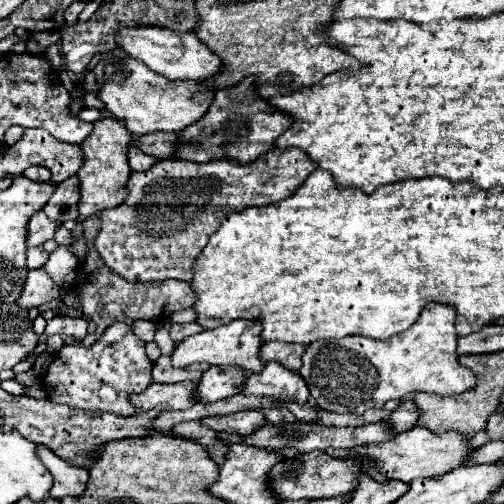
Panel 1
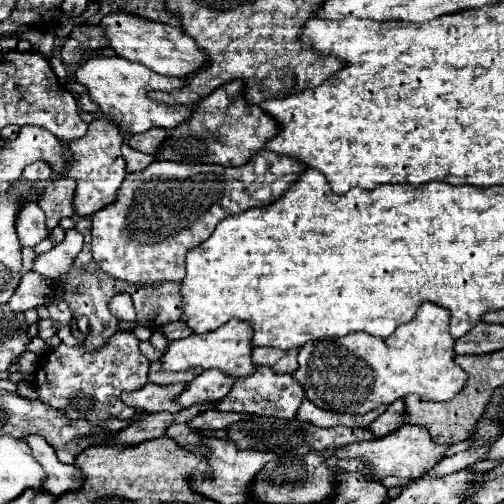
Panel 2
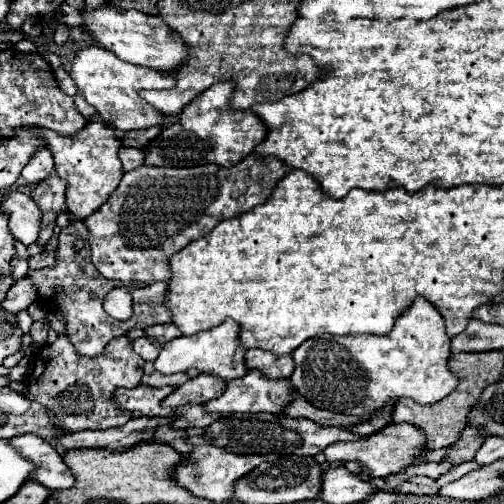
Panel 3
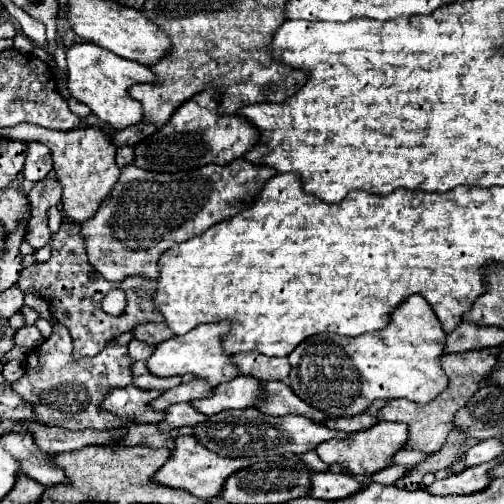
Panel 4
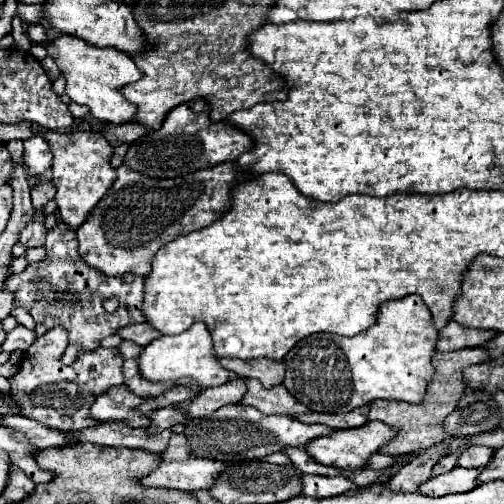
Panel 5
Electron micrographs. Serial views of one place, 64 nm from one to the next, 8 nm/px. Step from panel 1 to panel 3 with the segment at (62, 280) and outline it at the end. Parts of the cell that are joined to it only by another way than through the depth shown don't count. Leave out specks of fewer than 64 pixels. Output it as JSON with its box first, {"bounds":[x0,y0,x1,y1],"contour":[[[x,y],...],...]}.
{"bounds":[28,252,56,268],"contour":[[[54,252],[52,254],[36,254],[36,256],[30,256],[28,266],[30,268],[46,268],[46,266],[52,266],[54,262],[56,262]]]}

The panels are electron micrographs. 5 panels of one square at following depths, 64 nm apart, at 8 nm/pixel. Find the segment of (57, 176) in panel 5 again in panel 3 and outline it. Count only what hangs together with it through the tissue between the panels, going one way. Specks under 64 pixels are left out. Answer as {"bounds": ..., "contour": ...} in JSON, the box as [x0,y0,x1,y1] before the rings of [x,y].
{"bounds":[28,122,122,220],"contour":[[[88,122],[78,134],[62,136],[58,132],[52,132],[48,128],[28,128],[32,134],[38,134],[44,144],[50,148],[54,156],[54,168],[62,180],[66,180],[66,206],[68,212],[74,214],[78,220],[88,218],[94,214],[114,192],[122,178],[122,164],[118,160],[118,148],[120,140],[114,132],[114,128],[106,126],[104,122]]]}

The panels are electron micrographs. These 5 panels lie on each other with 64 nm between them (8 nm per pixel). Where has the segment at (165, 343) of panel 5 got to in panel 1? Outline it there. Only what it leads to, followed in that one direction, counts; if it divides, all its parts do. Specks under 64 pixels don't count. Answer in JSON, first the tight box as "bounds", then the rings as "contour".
{"bounds":[170,320,264,372],"contour":[[[232,320],[230,324],[224,324],[220,328],[188,336],[182,342],[178,342],[174,352],[170,354],[172,366],[186,368],[196,362],[206,362],[210,366],[236,366],[244,372],[260,372],[260,368],[264,368],[264,362],[256,356],[256,352],[262,346],[260,330],[262,328],[260,324],[256,324],[256,320]]]}

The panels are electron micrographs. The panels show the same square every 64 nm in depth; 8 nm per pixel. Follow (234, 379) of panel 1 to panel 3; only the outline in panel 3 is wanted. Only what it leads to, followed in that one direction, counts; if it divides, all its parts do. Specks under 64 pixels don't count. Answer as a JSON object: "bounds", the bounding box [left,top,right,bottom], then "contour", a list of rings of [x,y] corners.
{"bounds":[162,374,226,408],"contour":[[[200,374],[192,380],[188,380],[186,384],[178,386],[172,394],[168,394],[162,400],[162,406],[176,408],[180,404],[204,404],[206,400],[220,396],[220,392],[224,392],[224,384],[226,382],[216,380],[214,376],[202,376]]]}

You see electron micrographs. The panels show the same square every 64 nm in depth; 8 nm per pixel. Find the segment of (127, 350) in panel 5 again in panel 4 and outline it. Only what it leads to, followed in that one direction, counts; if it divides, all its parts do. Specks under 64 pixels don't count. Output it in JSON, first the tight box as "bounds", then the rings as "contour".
{"bounds":[128,340,152,360],"contour":[[[132,340],[132,342],[128,344],[128,354],[130,354],[132,360],[146,360],[146,358],[150,356],[150,352],[152,352],[152,346],[142,344],[142,342],[138,342],[138,340]]]}

